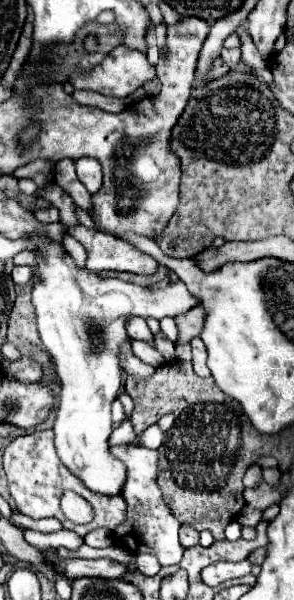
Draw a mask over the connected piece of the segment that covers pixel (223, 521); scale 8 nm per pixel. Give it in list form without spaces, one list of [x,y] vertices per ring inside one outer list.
[[[166,362],[156,372],[152,378],[136,382],[132,378],[126,380],[126,392],[134,400],[134,412],[130,416],[130,422],[134,430],[144,430],[148,424],[154,424],[160,420],[162,414],[174,414],[176,422],[174,426],[166,432],[164,444],[158,448],[158,486],[164,494],[164,500],[172,508],[174,516],[180,520],[180,524],[190,524],[198,532],[210,530],[216,540],[224,540],[224,526],[232,522],[238,512],[244,506],[242,500],[242,474],[248,464],[252,464],[258,456],[270,456],[274,452],[276,440],[270,434],[260,434],[252,428],[250,420],[246,418],[242,406],[226,396],[214,382],[212,376],[200,378],[192,370],[192,362]]]

